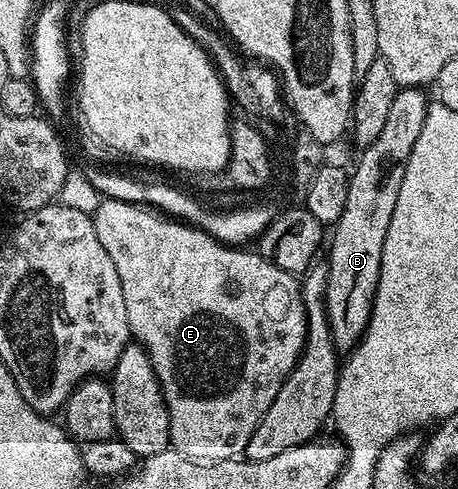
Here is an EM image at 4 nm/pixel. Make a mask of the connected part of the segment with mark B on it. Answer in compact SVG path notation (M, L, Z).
M399 88L395 100L390 107L388 118L376 137L372 146L361 149L362 157L358 160L354 172L349 173L350 185L348 198L344 202L344 214L332 225L334 237L329 237L328 252L328 286L326 287L326 317L332 330L334 347L339 353L349 353L350 349L358 347L359 340L366 332L370 316L374 313L374 295L380 278L380 254L384 250L384 238L388 238L388 222L392 222L392 210L396 210L396 198L400 195L400 186L404 182L404 170L408 158L412 154L412 146L416 146L416 138L420 138L420 130L424 126L428 97L422 88Z

